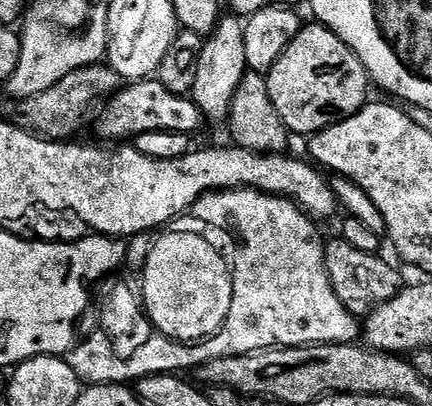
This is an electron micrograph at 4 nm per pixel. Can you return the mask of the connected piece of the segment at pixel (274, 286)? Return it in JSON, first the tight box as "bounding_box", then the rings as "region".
{"bounding_box":[67,187,360,386],"region":[[[231,187],[228,191],[208,191],[194,202],[193,211],[202,219],[209,220],[210,223],[221,225],[232,225],[242,235],[242,240],[245,242],[245,250],[242,251],[242,258],[238,262],[237,286],[233,294],[233,306],[229,310],[229,320],[225,323],[224,329],[220,333],[216,333],[211,339],[204,339],[201,343],[179,343],[177,339],[169,339],[167,335],[161,332],[153,331],[149,322],[143,321],[138,328],[134,329],[134,317],[142,313],[142,305],[137,297],[137,294],[132,293],[128,287],[122,287],[114,290],[110,297],[105,301],[102,313],[100,315],[100,329],[96,330],[86,341],[82,340],[67,354],[67,363],[72,367],[79,380],[84,385],[89,386],[105,386],[105,385],[122,385],[132,383],[144,376],[164,375],[173,373],[186,373],[191,369],[197,369],[203,366],[208,361],[214,361],[220,357],[236,357],[244,353],[252,353],[260,349],[268,349],[269,347],[308,347],[316,343],[354,343],[357,340],[357,335],[360,335],[359,320],[344,306],[340,301],[340,297],[336,297],[336,293],[330,284],[330,278],[326,272],[326,249],[324,246],[324,238],[318,232],[319,224],[311,219],[302,208],[296,206],[291,199],[283,199],[281,195],[266,195],[262,191],[256,191],[252,187]]]}

